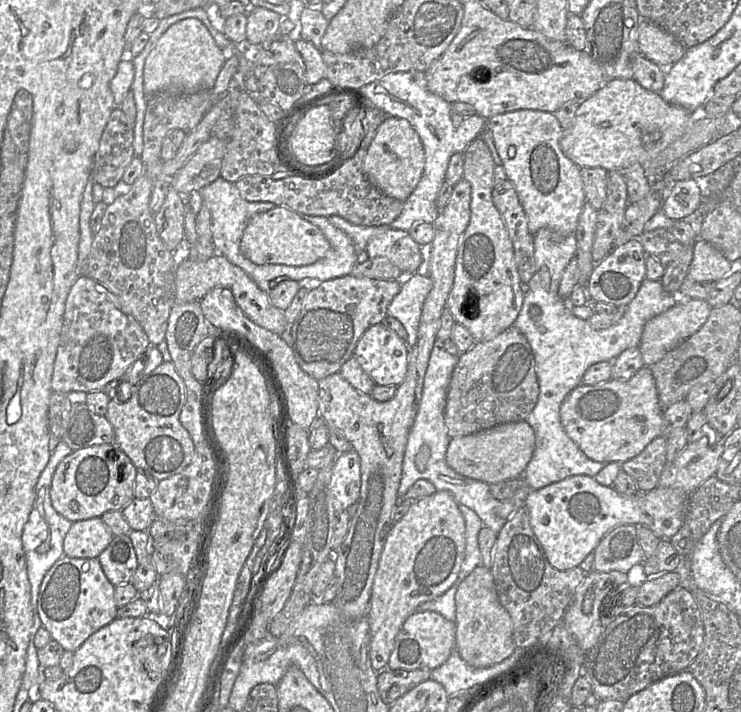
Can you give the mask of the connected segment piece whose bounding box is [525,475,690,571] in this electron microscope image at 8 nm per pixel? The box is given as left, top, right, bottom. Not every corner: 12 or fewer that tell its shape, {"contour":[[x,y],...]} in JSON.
{"contour":[[576,475],[525,508],[550,565],[579,567],[621,525],[670,539],[689,496],[621,495]]}

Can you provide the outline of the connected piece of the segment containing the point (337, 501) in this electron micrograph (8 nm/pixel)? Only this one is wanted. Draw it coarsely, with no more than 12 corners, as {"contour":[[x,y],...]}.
{"contour":[[355,450],[332,464],[335,513],[360,497],[360,458]]}

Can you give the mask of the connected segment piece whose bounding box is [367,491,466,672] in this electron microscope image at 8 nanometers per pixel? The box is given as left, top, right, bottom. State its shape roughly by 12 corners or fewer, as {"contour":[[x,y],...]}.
{"contour":[[447,491],[414,501],[386,537],[367,611],[388,666],[417,607],[458,578],[465,523]]}

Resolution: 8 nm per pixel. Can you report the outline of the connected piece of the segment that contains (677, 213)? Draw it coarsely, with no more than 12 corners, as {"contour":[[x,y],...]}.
{"contour":[[695,180],[670,186],[661,211],[671,219],[694,215],[703,202]]}

